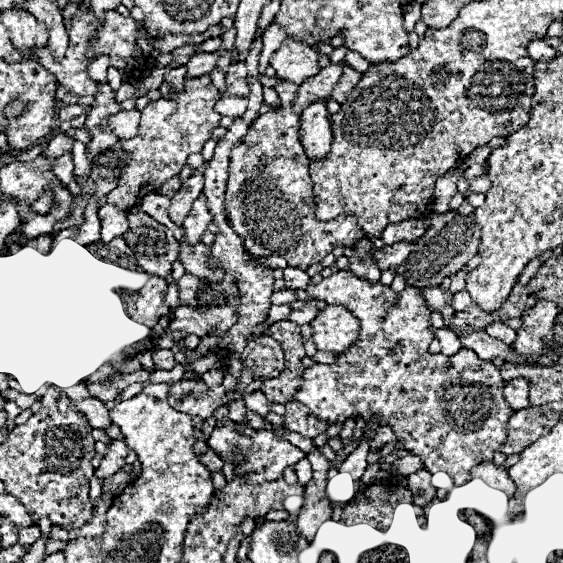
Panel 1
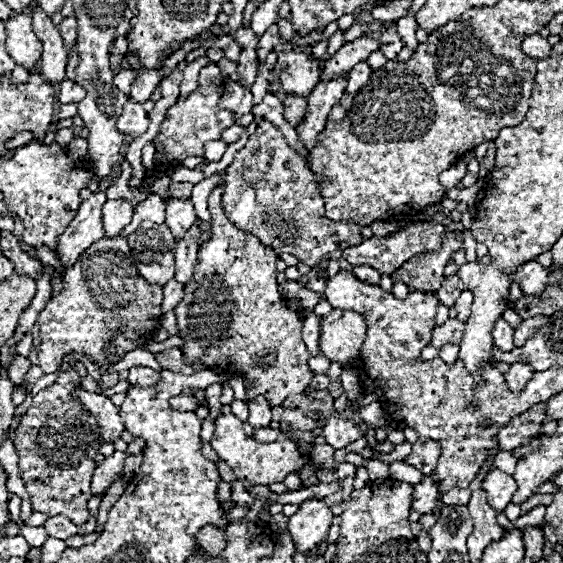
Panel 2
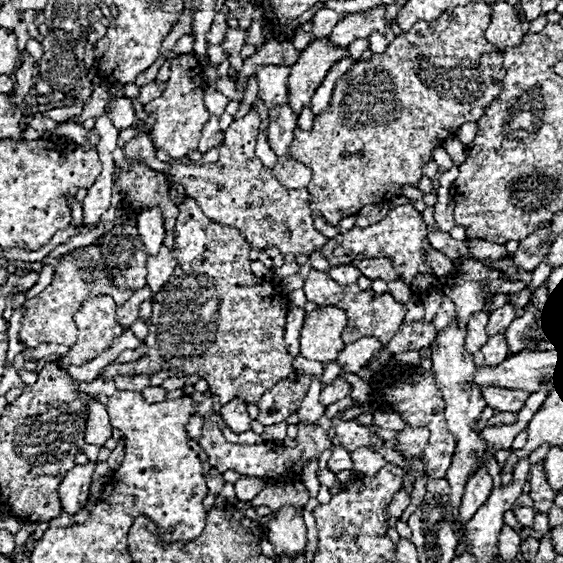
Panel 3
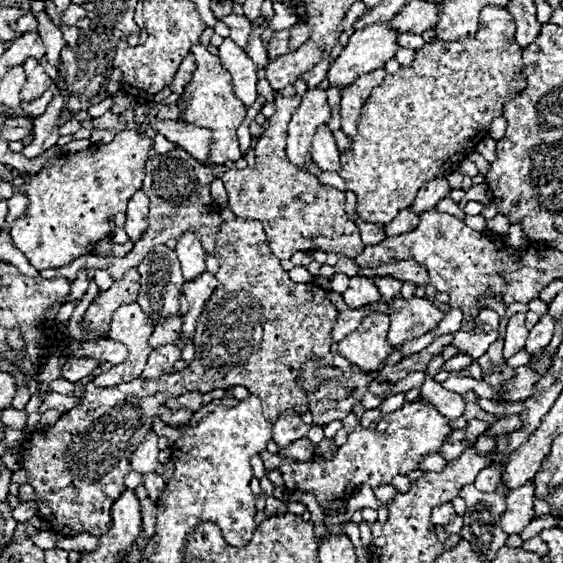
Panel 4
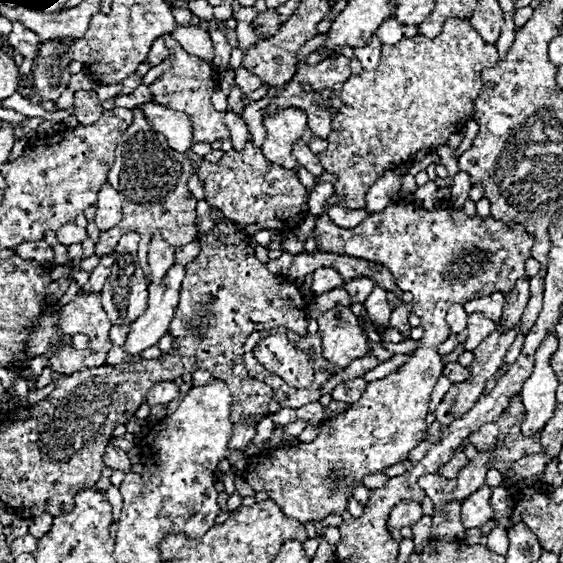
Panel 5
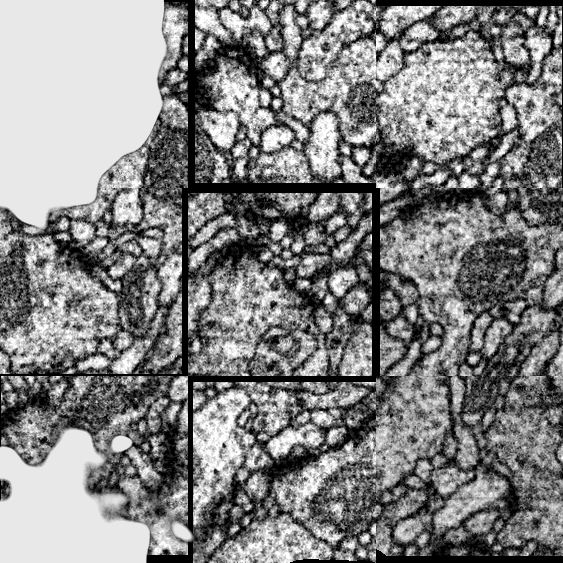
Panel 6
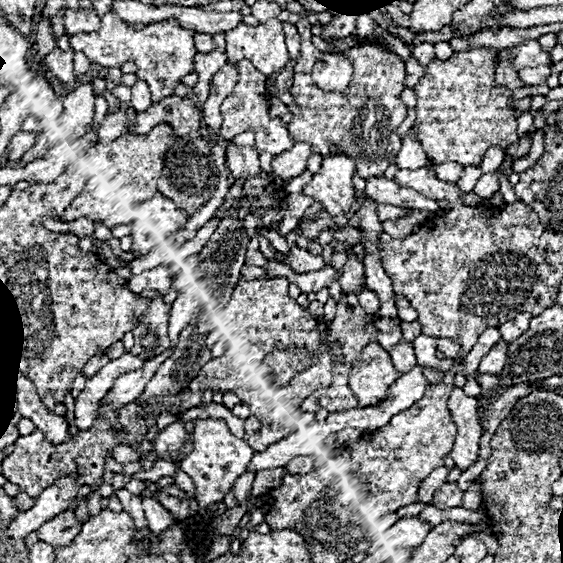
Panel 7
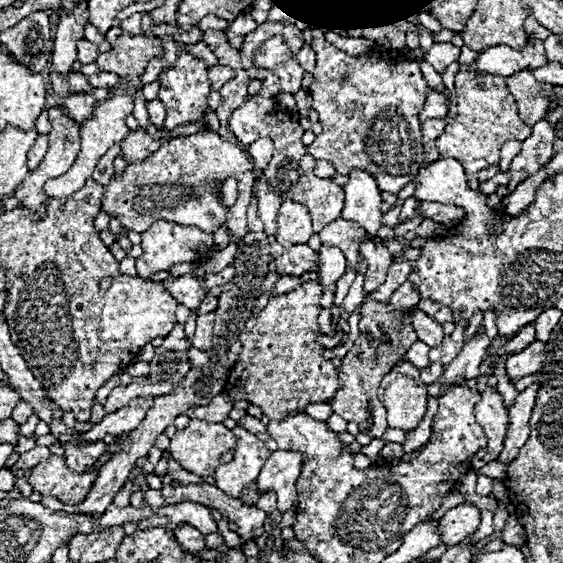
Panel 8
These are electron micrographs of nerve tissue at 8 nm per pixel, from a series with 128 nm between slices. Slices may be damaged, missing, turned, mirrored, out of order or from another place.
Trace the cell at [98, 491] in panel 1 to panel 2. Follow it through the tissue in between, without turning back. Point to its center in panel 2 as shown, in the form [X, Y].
[60, 527]

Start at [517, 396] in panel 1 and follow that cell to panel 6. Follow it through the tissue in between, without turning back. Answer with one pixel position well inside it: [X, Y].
[556, 287]

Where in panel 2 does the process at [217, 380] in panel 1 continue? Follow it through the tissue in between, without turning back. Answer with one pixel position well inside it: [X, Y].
[214, 392]

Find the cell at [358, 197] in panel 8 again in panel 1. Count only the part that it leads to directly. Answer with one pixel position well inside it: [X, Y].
[294, 62]

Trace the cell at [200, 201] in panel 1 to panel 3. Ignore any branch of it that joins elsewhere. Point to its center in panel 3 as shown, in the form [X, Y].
[161, 267]

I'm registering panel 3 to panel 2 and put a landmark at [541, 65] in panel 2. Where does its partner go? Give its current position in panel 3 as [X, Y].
[514, 59]

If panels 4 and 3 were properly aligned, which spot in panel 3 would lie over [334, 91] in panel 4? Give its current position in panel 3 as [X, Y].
[302, 84]

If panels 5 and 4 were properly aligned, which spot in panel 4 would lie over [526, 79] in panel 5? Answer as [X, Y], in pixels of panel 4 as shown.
[556, 82]

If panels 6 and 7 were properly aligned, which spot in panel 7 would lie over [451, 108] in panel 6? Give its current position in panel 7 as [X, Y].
[466, 122]

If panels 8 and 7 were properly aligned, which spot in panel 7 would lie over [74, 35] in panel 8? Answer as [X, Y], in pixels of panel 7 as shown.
[61, 12]

